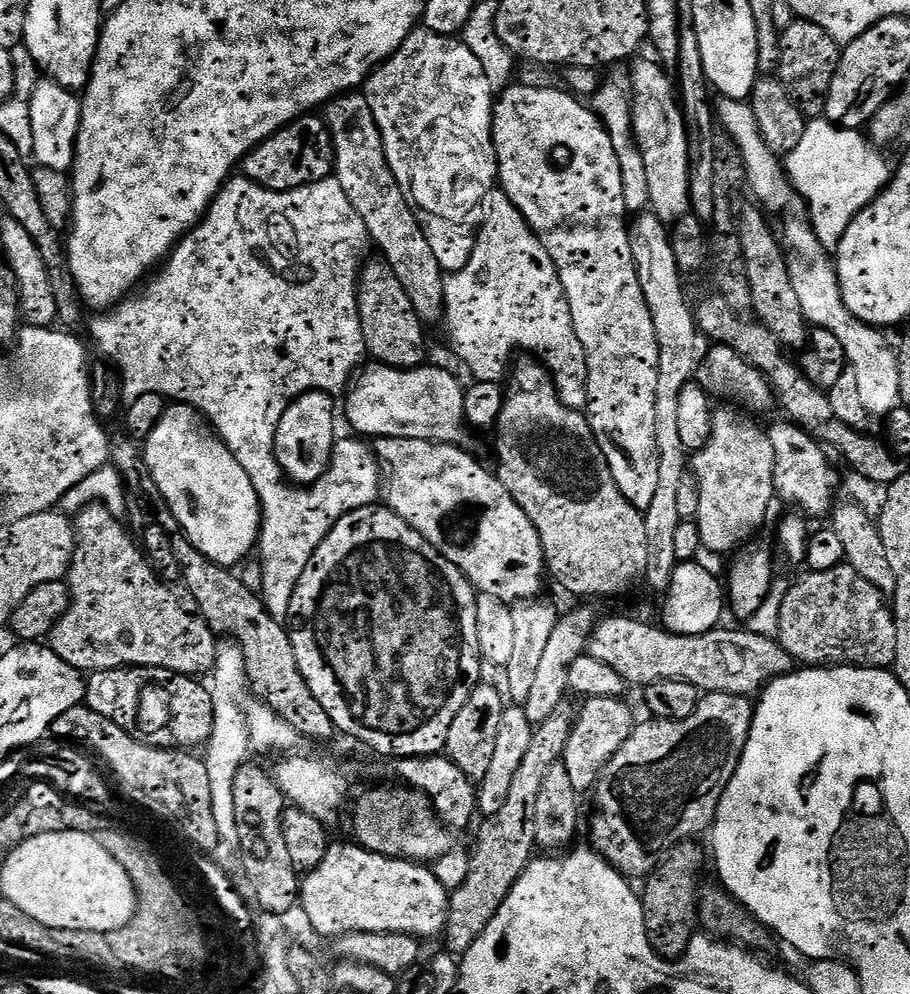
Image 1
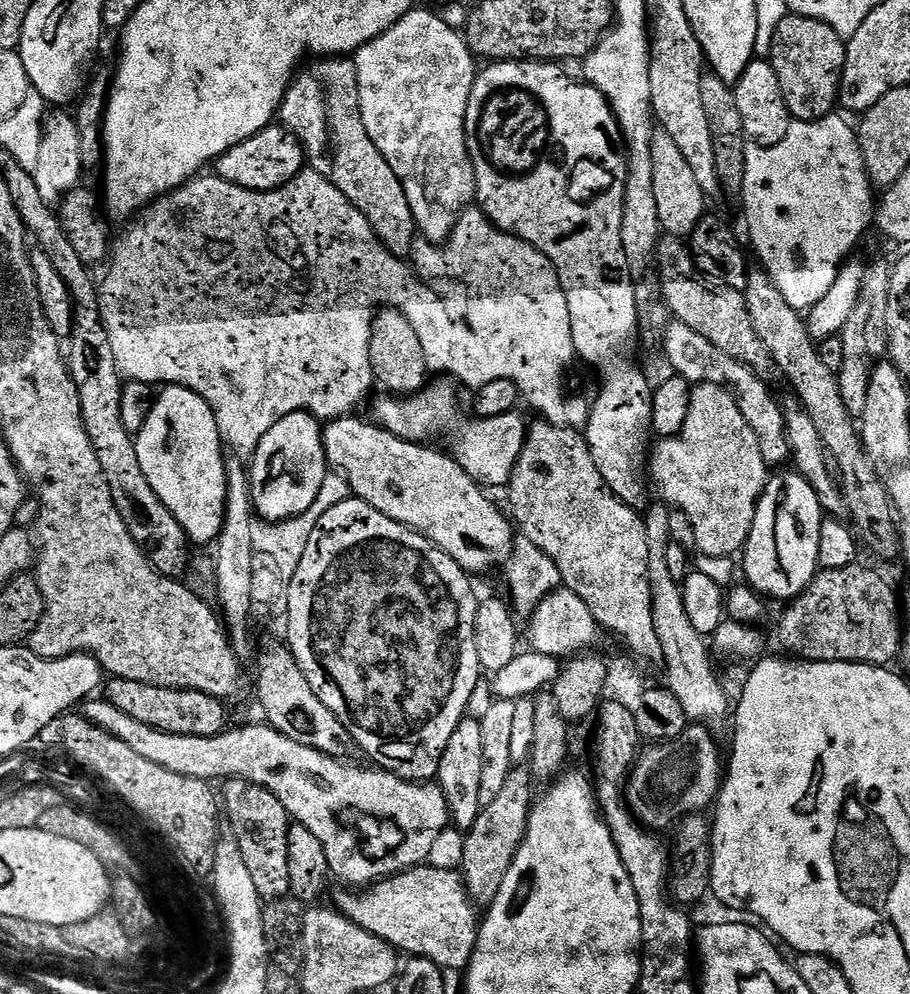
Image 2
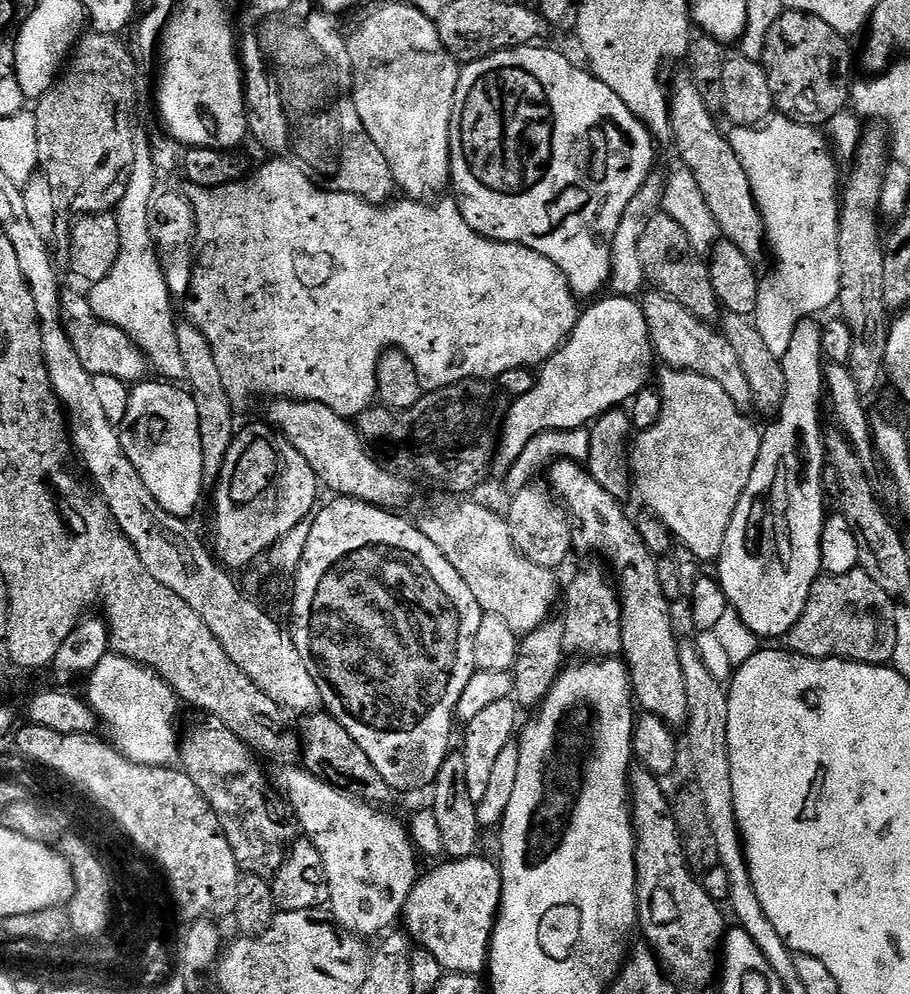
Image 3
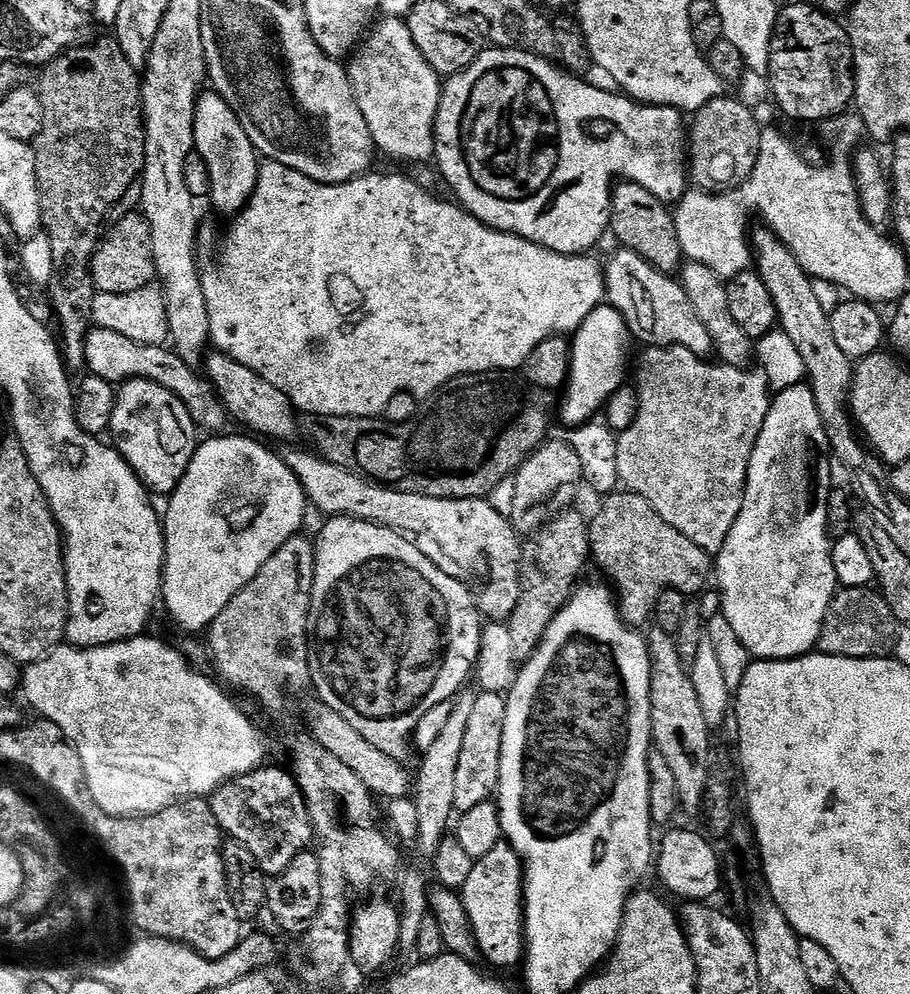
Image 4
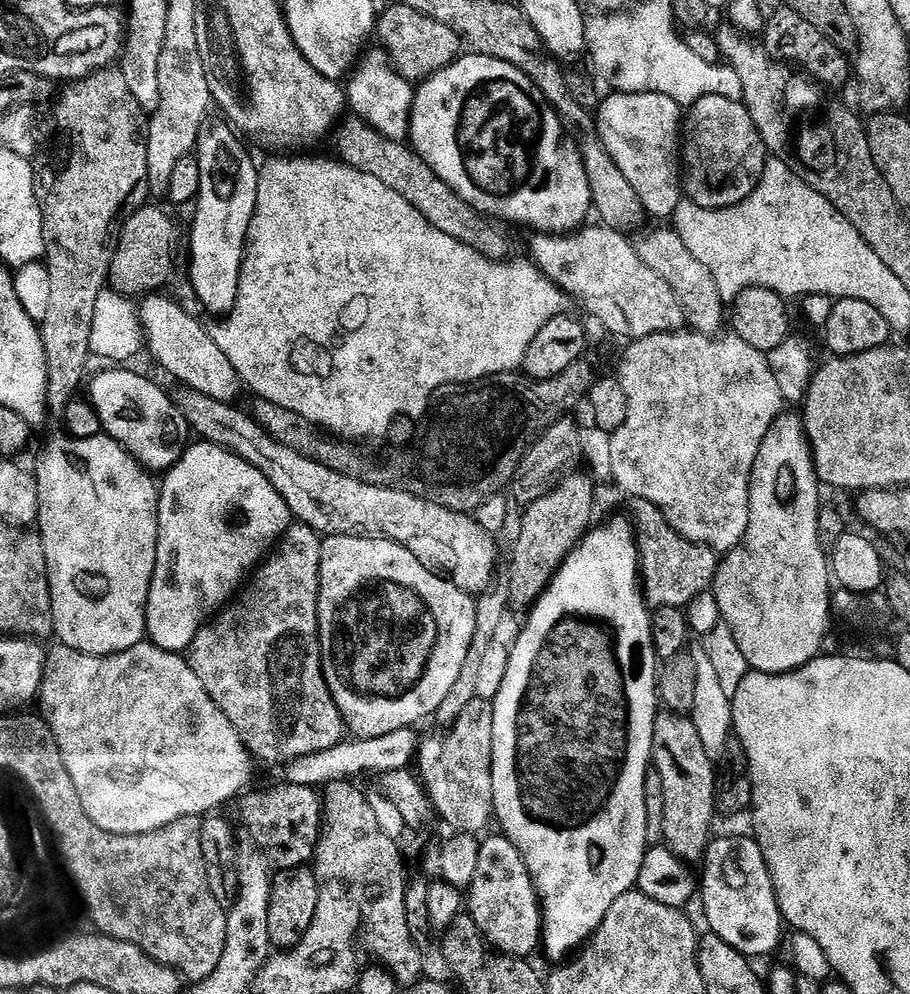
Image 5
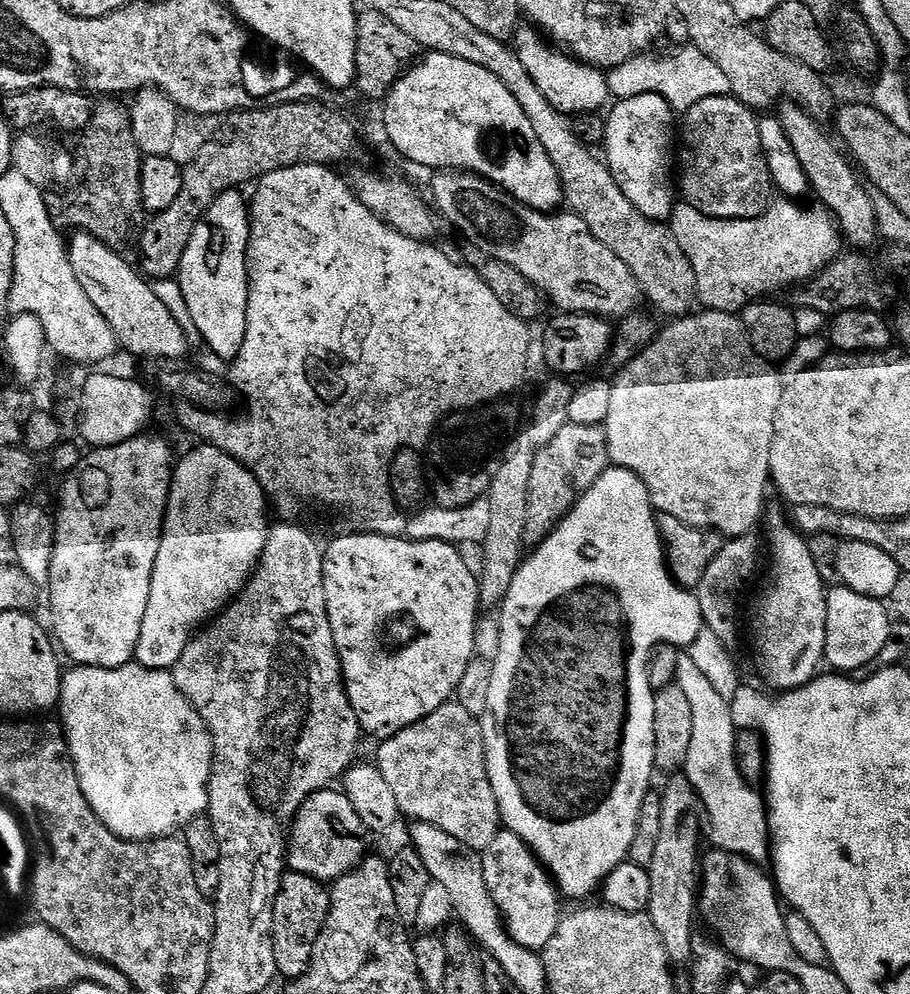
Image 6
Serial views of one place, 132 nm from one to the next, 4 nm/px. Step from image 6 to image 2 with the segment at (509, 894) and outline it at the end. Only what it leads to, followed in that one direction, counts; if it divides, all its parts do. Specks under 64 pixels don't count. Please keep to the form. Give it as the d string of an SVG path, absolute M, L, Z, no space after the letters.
M417 866L396 876L381 878L363 890L344 890L334 901L335 907L358 927L382 938L409 957L425 956L442 970L467 969L476 948L477 905L468 897L468 888L459 871Z

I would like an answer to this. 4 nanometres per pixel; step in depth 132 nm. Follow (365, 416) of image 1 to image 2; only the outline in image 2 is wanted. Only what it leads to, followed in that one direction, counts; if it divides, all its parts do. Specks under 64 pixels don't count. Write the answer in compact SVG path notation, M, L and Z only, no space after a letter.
M436 378L422 391L410 396L380 394L372 404L371 423L398 438L413 442L436 442L432 440L449 436L452 439L451 455L466 470L466 474L474 478L476 484L485 490L507 489L514 466L518 462L518 454L522 454L522 446L528 438L529 421L524 421L519 411L485 420L471 415L464 416L455 387L457 385L451 379Z

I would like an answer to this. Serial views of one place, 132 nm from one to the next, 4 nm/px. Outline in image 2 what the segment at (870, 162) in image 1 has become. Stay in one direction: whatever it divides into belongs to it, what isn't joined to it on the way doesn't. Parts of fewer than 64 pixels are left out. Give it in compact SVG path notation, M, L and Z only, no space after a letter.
M833 114L822 118L821 120L810 120L807 122L796 122L793 123L789 134L786 135L786 138L783 138L782 142L779 142L778 145L770 146L769 148L764 148L762 145L756 143L749 143L746 147L746 170L744 171L744 186L742 189L742 197L744 196L744 216L748 219L748 232L752 235L752 248L754 251L760 255L759 263L762 265L765 272L767 272L768 277L774 282L774 286L778 286L778 290L782 290L782 298L786 298L786 302L790 302L790 306L794 306L794 310L798 313L804 314L807 313L812 307L818 302L822 302L822 298L826 298L826 294L830 294L830 286L834 286L834 278L838 278L842 265L849 259L848 256L852 252L852 247L860 240L860 235L868 228L868 223L871 225L874 220L874 202L872 206L872 190L874 191L874 184L871 179L869 179L867 166L864 165L864 156L863 150L860 149L860 140L857 136L857 129L855 127L847 124L846 121L840 117L840 114Z

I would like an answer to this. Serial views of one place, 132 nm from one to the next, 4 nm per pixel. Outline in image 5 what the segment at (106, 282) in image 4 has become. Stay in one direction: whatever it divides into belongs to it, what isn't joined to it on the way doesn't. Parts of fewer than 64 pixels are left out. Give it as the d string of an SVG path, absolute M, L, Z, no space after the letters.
M139 208L120 229L112 263L111 287L128 298L140 298L164 290L168 279L176 272L176 247L179 244L180 228L166 209Z

